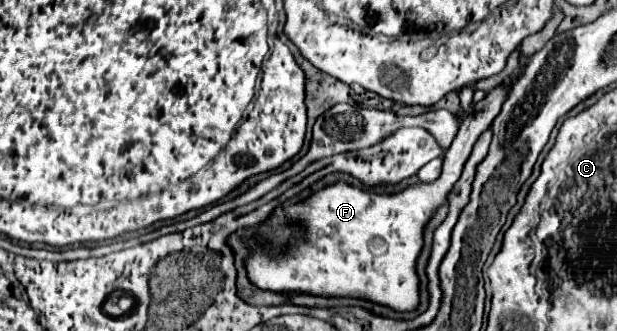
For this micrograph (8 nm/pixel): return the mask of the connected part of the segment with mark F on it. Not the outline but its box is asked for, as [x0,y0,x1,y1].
[247,83,511,311]

